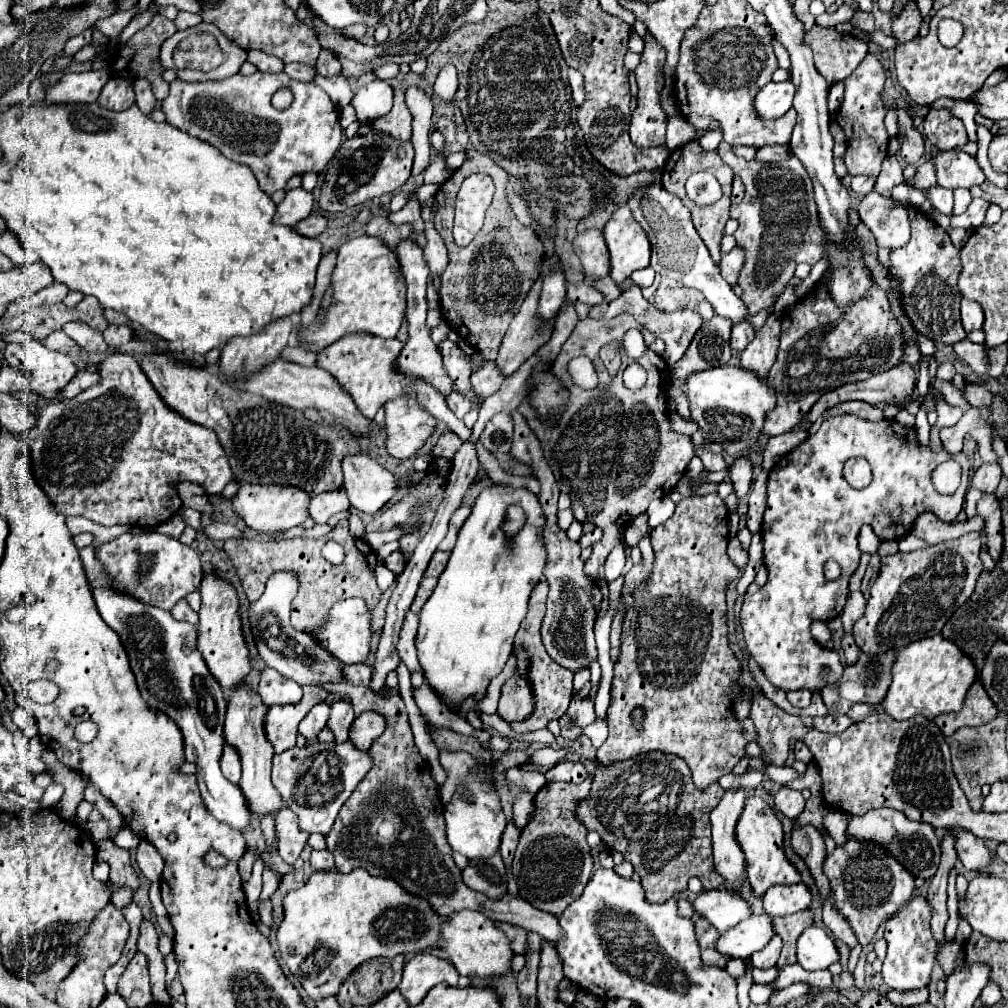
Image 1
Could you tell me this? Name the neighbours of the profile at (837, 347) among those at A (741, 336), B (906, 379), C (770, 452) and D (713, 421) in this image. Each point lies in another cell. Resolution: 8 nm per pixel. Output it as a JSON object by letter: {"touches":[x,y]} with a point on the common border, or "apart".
{"A":"apart","B":{"touches":[843,385]},"C":{"touches":[784,433]},"D":{"touches":[772,407]}}

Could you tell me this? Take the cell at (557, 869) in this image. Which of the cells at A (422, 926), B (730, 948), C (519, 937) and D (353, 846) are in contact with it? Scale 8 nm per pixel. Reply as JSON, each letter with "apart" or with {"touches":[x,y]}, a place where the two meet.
{"A":"apart","B":"apart","C":"apart","D":{"touches":[536,907]}}

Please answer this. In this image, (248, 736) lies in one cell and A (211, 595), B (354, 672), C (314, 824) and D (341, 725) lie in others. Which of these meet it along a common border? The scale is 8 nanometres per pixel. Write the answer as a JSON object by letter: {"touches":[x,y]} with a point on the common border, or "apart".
{"A":{"touches":[235,688]},"B":"apart","C":{"touches":[271,779]},"D":"apart"}

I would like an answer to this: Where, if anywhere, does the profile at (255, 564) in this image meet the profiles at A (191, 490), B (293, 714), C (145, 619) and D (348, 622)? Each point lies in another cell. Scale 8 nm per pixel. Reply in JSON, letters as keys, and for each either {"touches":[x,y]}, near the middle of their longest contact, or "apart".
{"A":"apart","B":"apart","C":"apart","D":{"touches":[335,602]}}

